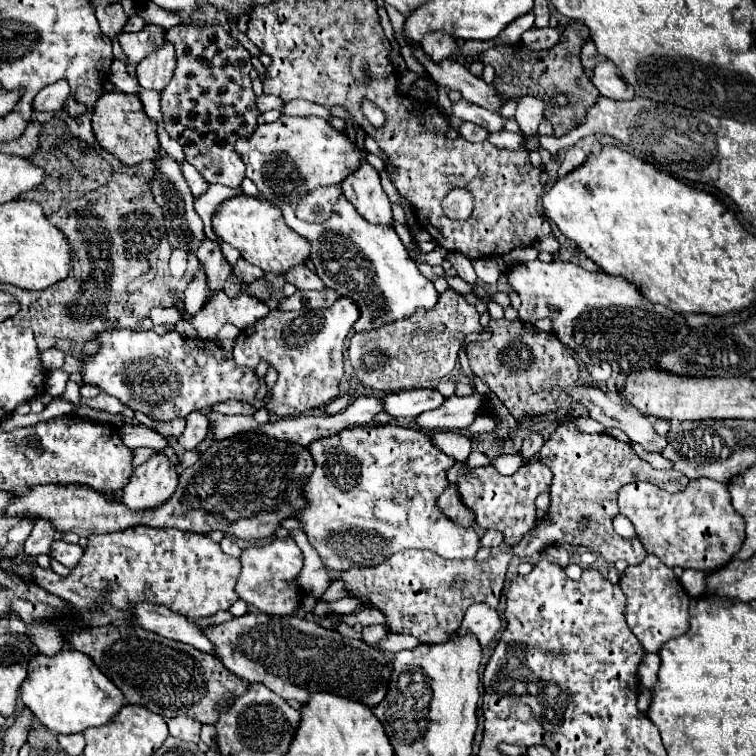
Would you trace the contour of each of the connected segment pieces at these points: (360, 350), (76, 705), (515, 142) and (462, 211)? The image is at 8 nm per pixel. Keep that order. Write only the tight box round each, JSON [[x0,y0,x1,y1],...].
[[348,289,484,393],[22,649,124,735],[488,129,524,149],[442,191,474,221]]

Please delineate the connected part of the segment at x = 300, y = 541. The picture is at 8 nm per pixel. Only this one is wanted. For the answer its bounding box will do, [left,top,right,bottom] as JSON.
[290,529,330,595]

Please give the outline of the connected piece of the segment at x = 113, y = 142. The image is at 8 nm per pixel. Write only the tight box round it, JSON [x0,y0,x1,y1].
[92,91,160,165]

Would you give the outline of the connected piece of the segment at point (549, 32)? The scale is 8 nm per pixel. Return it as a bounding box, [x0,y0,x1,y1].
[522,27,560,49]

